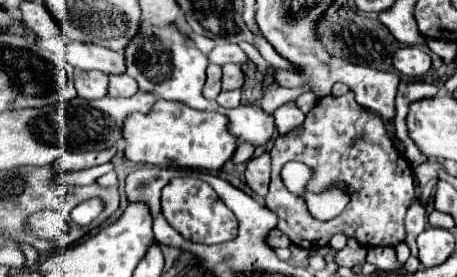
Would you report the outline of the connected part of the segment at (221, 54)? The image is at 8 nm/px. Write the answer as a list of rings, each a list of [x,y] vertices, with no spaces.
[[[223,43],[223,45],[215,45],[215,49],[209,53],[209,61],[217,63],[217,65],[225,65],[225,63],[239,63],[241,65],[247,61],[247,57],[239,45]]]

